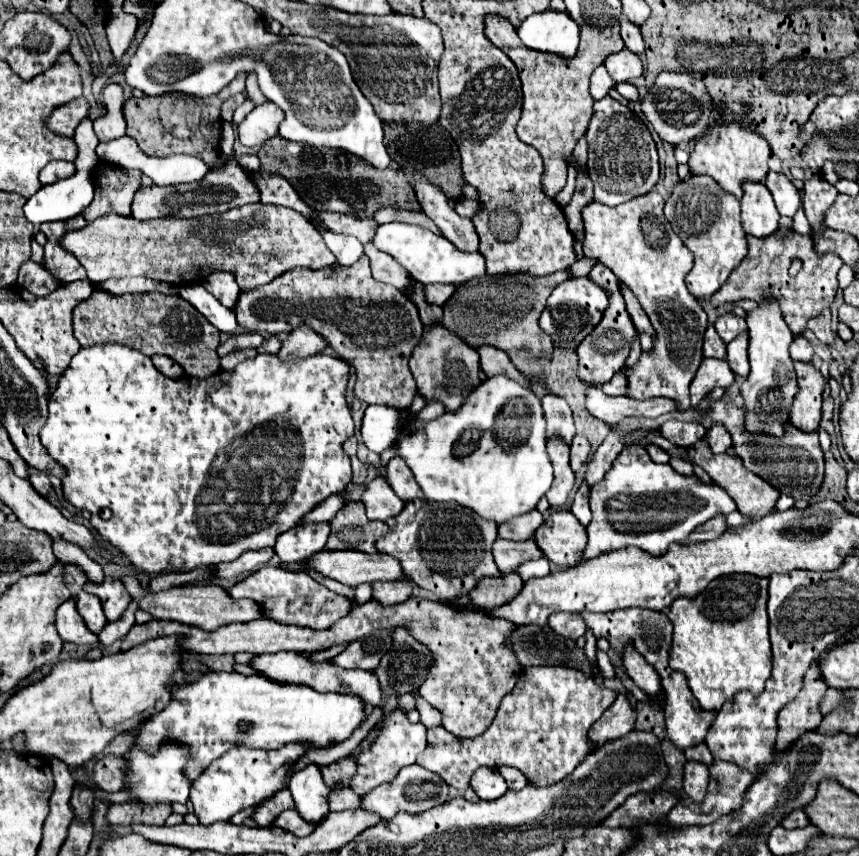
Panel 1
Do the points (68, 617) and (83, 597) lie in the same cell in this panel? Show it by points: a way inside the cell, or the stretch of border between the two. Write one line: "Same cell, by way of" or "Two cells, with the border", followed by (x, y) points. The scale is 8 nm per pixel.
Two cells, with the border (77, 597), (76, 604), (80, 616), (82, 616), (82, 618), (84, 619), (84, 622), (86, 623), (88, 630), (98, 635)

